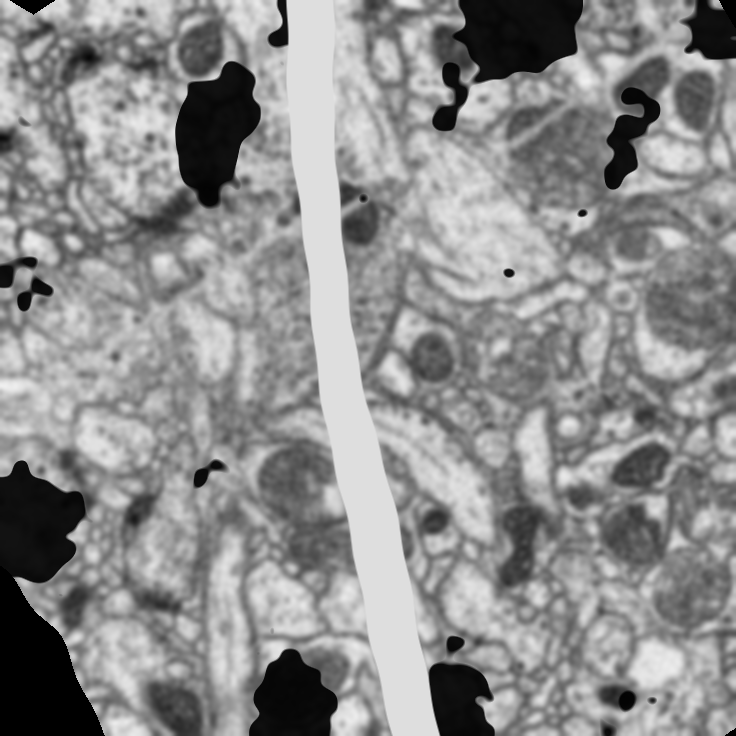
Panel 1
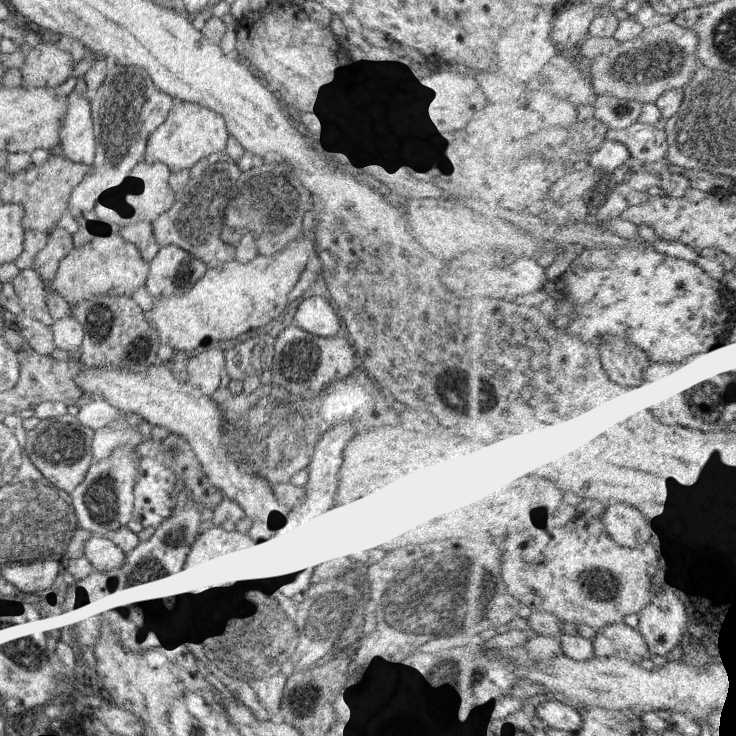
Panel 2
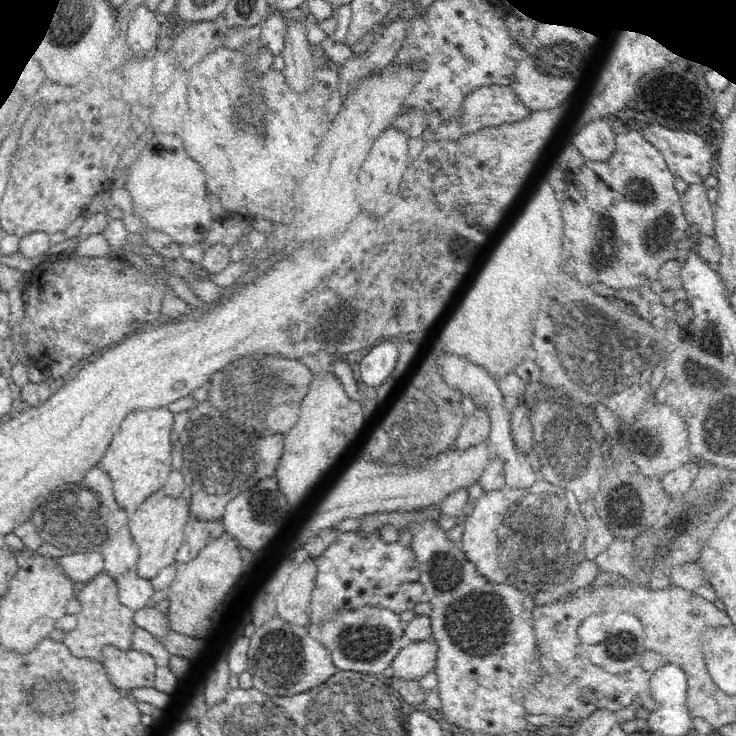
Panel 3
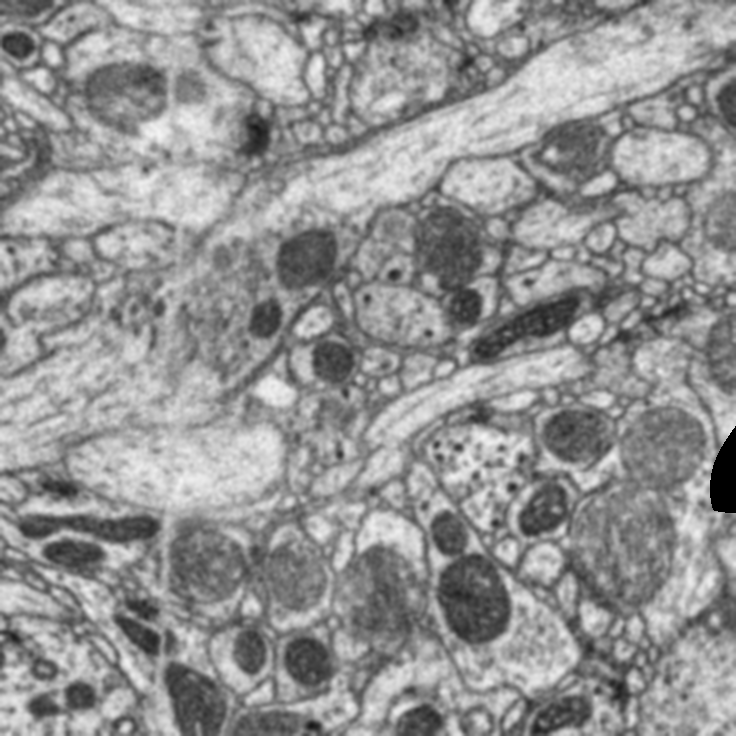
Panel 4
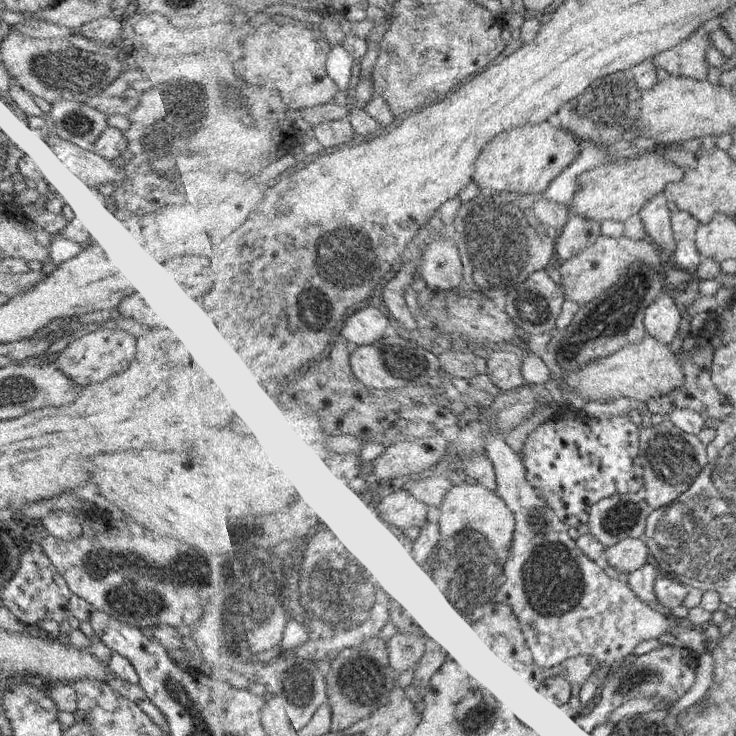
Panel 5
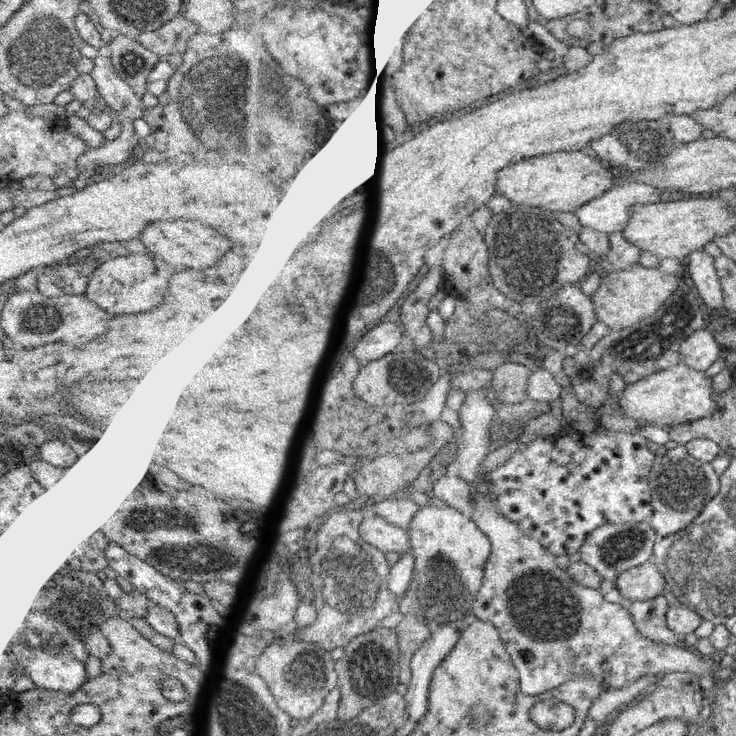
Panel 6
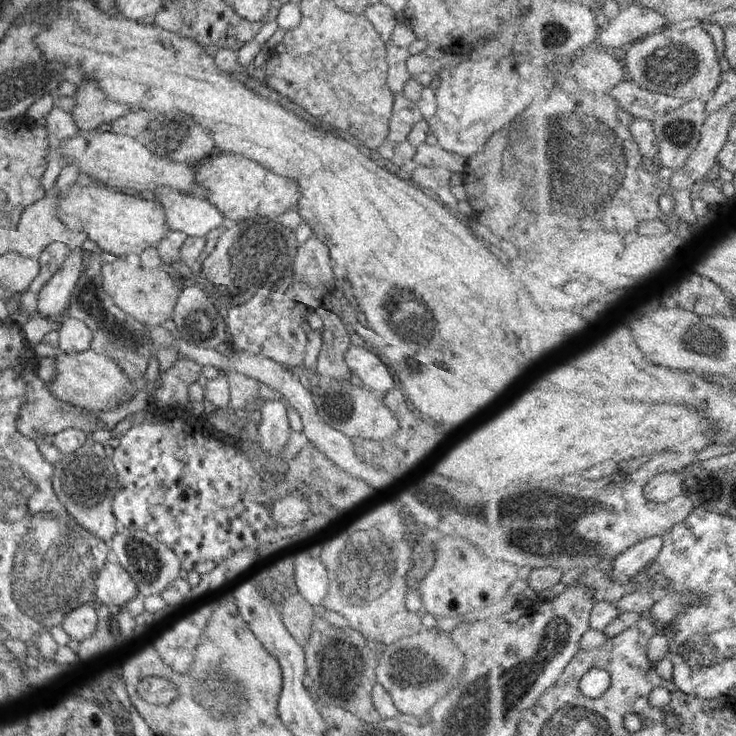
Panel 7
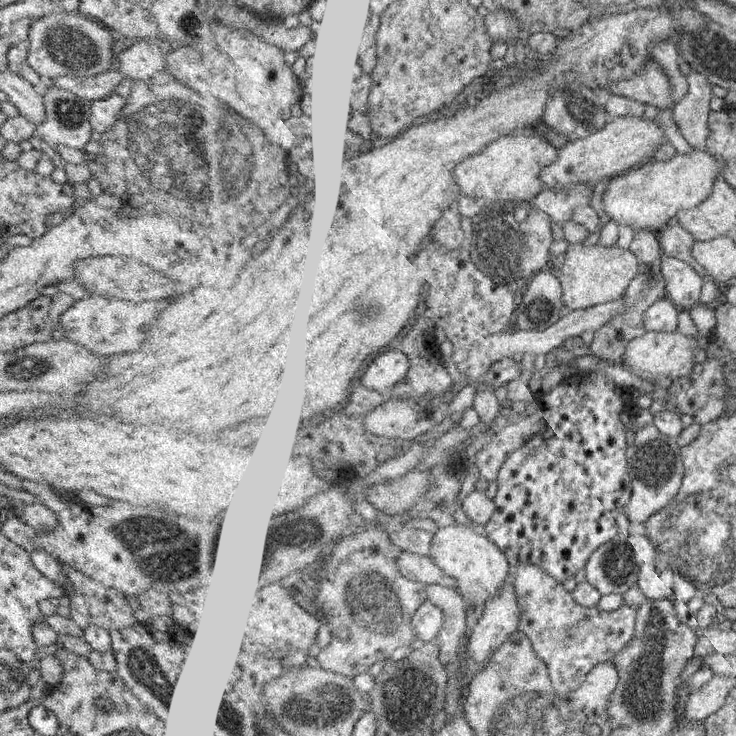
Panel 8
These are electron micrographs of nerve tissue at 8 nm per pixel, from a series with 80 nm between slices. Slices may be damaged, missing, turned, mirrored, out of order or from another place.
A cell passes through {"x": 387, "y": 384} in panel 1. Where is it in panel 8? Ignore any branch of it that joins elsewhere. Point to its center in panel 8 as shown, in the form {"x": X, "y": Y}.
{"x": 385, "y": 373}

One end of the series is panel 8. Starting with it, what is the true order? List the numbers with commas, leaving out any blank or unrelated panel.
8, 7, 6, 5, 4, 3, 2, 1

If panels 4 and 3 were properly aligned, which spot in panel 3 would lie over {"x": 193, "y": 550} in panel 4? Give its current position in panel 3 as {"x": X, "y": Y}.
{"x": 587, "y": 327}

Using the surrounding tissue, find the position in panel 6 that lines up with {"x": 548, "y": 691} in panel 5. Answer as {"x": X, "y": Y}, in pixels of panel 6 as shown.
{"x": 543, "y": 717}

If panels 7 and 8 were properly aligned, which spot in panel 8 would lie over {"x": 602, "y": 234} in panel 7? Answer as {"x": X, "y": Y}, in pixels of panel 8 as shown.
{"x": 160, "y": 212}

